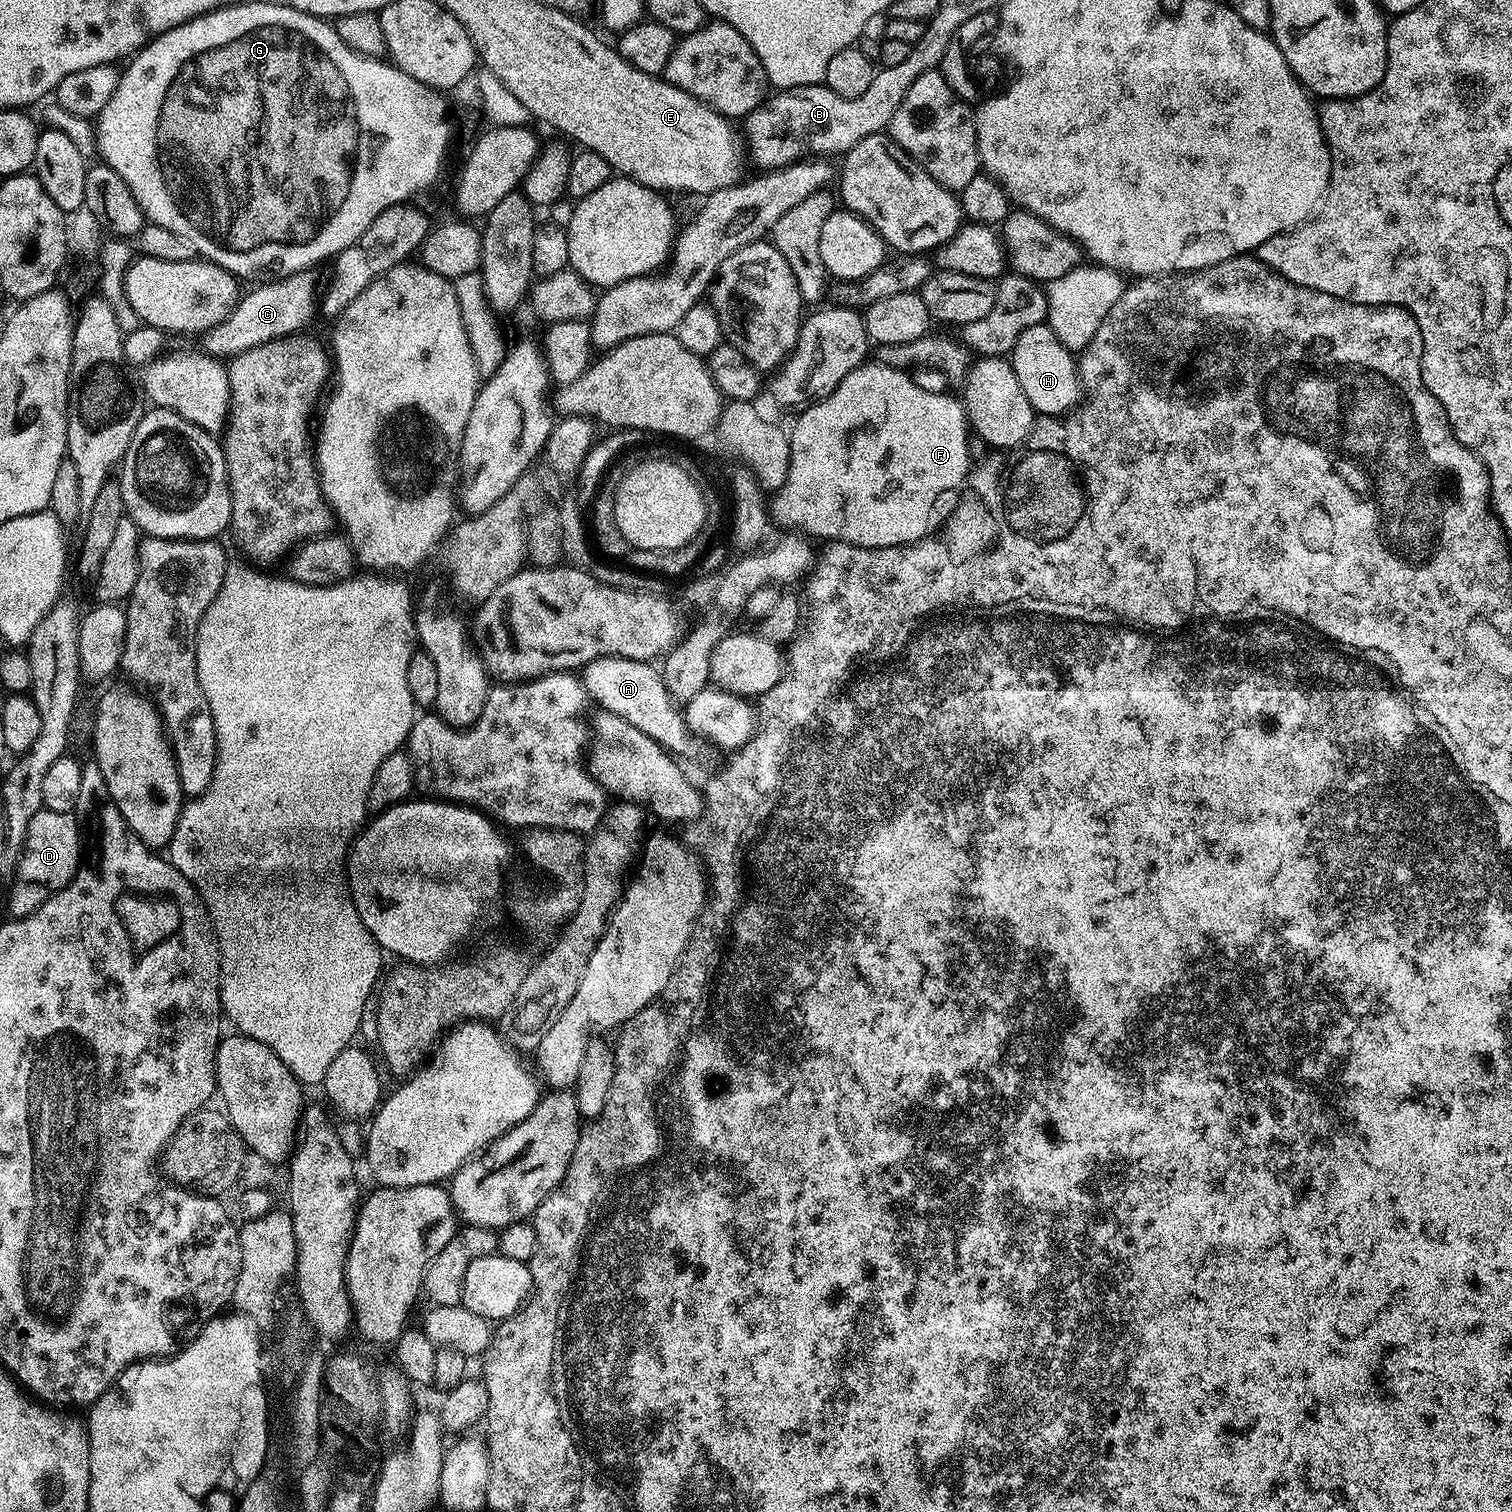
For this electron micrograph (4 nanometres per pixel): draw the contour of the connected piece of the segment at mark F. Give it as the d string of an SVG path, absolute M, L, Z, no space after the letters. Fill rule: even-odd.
M865 362L856 368L826 398L815 401L799 413L800 424L790 428L790 466L788 477L781 488L775 489L773 498L770 500L770 519L773 525L784 527L784 530L799 530L805 537L821 536L821 541L831 542L841 540L847 544L853 544L859 548L893 548L899 544L912 544L915 540L922 540L929 535L928 523L932 520L932 507L936 499L943 492L952 492L956 487L959 489L965 483L964 475L968 472L970 459L967 450L967 438L970 431L968 417L964 415L964 406L959 399L952 396L939 396L920 384L911 380L907 371L891 368L889 364L879 362Z

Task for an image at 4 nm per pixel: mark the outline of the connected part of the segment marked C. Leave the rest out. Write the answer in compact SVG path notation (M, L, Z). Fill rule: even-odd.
M315 271L295 272L283 276L281 280L270 280L255 285L253 292L245 291L236 302L236 309L218 326L203 333L203 351L215 358L231 358L239 352L265 344L270 340L280 340L284 336L299 333L318 312L318 290L316 294Z

